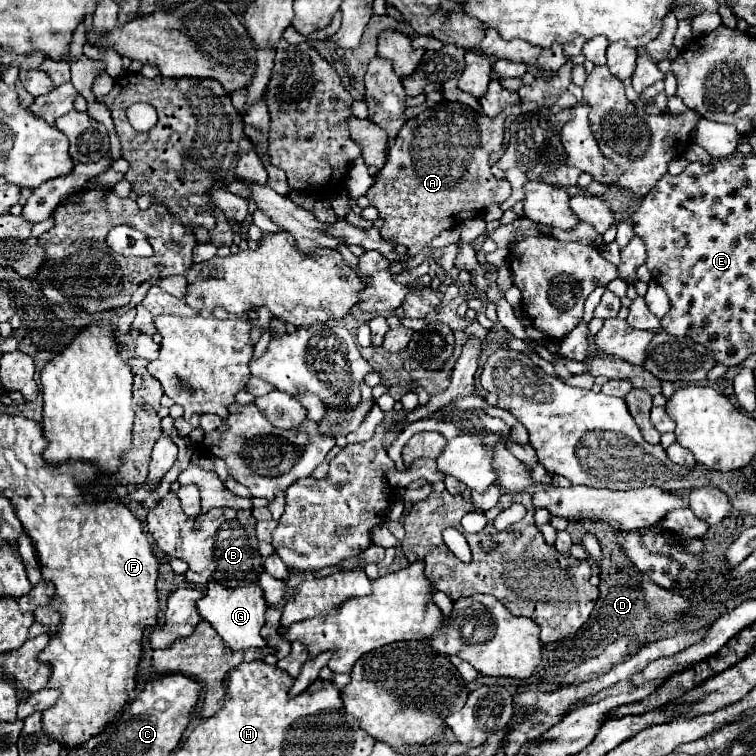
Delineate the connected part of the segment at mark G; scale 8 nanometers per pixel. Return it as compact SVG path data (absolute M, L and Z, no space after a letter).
M209 581L205 587L207 593L197 601L197 609L205 621L213 625L213 629L221 635L225 645L233 651L243 651L251 647L265 647L265 639L259 635L263 623L265 623L265 611L267 601L263 597L263 589L259 583L247 583L241 587L227 587L217 581Z

